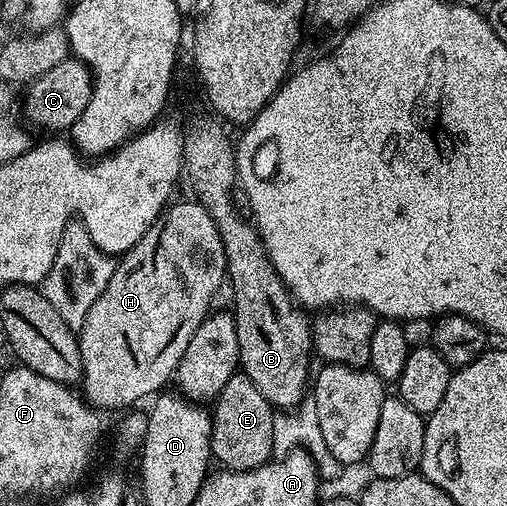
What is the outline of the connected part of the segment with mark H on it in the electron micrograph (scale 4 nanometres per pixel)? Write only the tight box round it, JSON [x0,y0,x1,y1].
[77,199,226,409]

